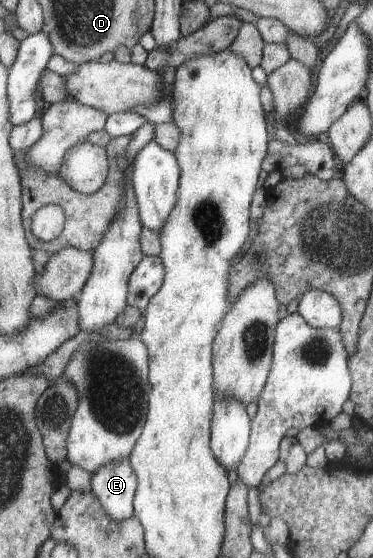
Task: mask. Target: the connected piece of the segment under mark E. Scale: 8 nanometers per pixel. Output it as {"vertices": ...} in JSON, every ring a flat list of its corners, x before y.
{"vertices":[[129,458,106,464,93,476,92,492,112,520,124,522,136,516,134,500,139,480]]}

